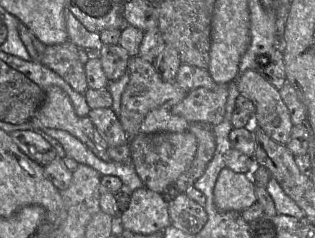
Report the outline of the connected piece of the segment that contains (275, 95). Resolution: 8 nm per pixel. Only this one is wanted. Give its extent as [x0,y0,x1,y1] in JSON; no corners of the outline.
[235,69,293,145]

